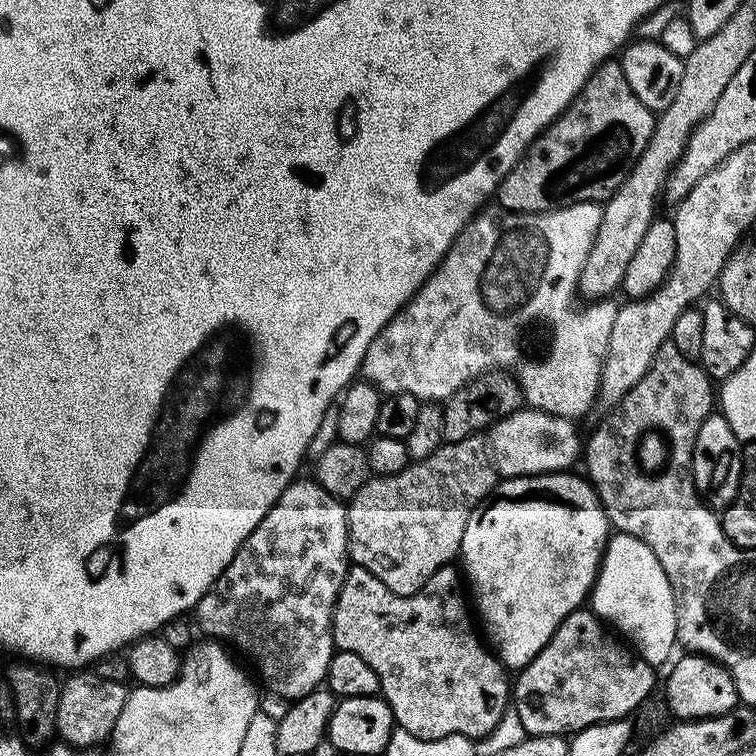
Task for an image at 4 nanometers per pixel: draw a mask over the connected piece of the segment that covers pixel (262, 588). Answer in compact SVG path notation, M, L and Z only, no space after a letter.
M293 479L291 484L285 486L280 497L272 503L270 510L262 518L262 522L258 522L258 526L254 526L254 530L248 535L246 542L242 542L242 546L234 554L234 558L228 563L226 570L222 570L222 574L212 583L212 589L196 603L194 609L194 620L198 625L199 631L204 631L203 635L205 637L211 638L229 649L235 650L237 653L239 653L238 651L244 652L245 658L252 660L253 666L260 671L260 676L264 679L265 686L274 695L281 696L284 702L300 700L306 694L313 692L315 688L321 687L328 679L328 667L334 651L332 643L332 615L334 614L334 606L338 602L338 594L342 590L342 582L346 578L350 567L348 554L348 510L345 501L341 497L331 496L329 492L322 490L322 486L316 483L315 479L300 479Z

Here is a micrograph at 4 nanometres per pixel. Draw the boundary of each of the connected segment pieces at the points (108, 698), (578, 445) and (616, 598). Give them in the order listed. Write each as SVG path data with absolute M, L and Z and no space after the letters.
M76 670L72 676L60 685L58 698L58 714L56 715L56 736L63 743L87 750L96 748L111 737L114 726L118 722L118 714L122 714L122 706L126 706L129 685L120 680L111 680L108 676L99 676L96 670Z
M521 406L516 409L515 412L511 412L509 416L504 416L501 420L496 421L495 424L492 425L491 428L487 429L486 432L486 443L492 453L492 462L496 465L497 473L501 477L511 478L513 476L545 476L548 472L567 472L573 466L572 463L579 461L582 456L582 436L580 440L580 436L576 433L576 428L571 419L567 416L551 416L549 412L543 412L542 410L538 410L537 408L529 408L527 406Z
M623 534L609 539L596 585L590 593L590 608L621 637L627 638L647 664L669 663L668 655L677 647L674 594L658 558L654 558L654 550L646 542Z

